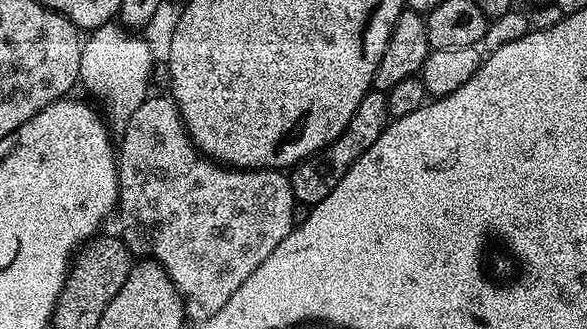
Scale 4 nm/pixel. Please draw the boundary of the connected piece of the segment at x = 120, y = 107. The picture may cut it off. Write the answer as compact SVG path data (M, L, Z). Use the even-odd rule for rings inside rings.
M107 24L93 31L82 43L78 73L81 85L86 85L87 92L102 101L105 121L111 127L124 128L128 120L132 120L132 112L148 97L146 85L150 82L150 65L154 58L149 44L138 37L142 36L127 32L121 25Z

